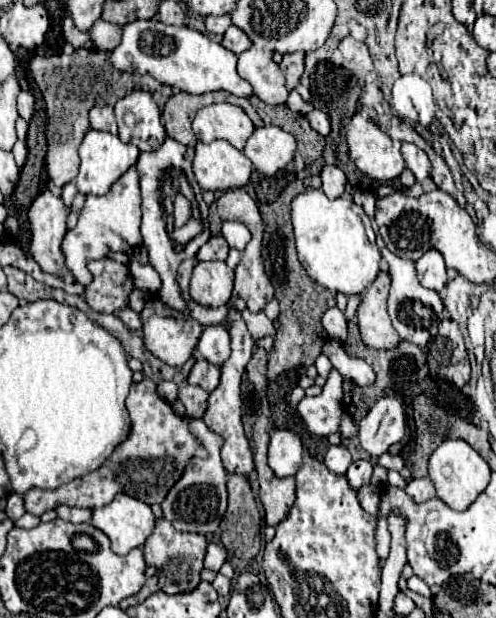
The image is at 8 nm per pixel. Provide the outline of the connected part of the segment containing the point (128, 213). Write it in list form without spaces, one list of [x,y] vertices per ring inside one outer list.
[[[131,166],[105,196],[87,196],[83,210],[79,212],[79,222],[73,230],[67,230],[61,250],[65,256],[65,266],[71,270],[79,284],[89,284],[93,280],[91,272],[87,272],[87,264],[91,260],[103,260],[109,252],[125,252],[133,250],[143,242],[141,232],[141,192],[139,192],[139,174],[135,166]]]

